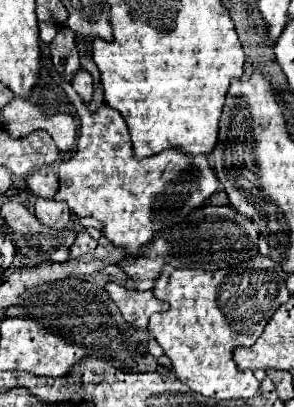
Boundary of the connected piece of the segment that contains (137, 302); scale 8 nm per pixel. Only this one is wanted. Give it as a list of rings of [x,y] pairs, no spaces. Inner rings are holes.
[[[107,282],[105,290],[109,292],[111,300],[117,304],[121,314],[127,318],[137,320],[137,326],[147,328],[149,316],[155,312],[165,312],[169,306],[153,296],[153,292],[139,292],[139,290],[127,290],[121,284]]]

